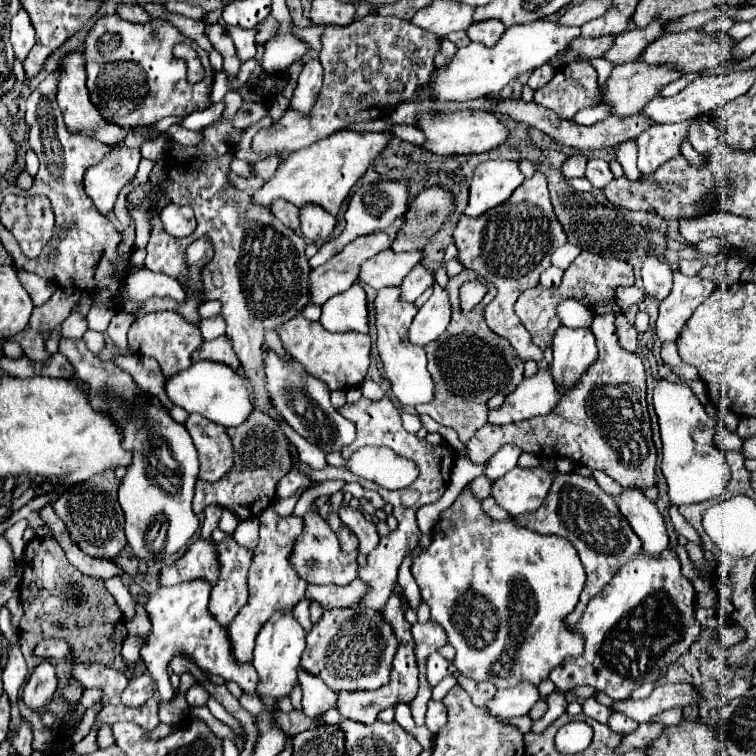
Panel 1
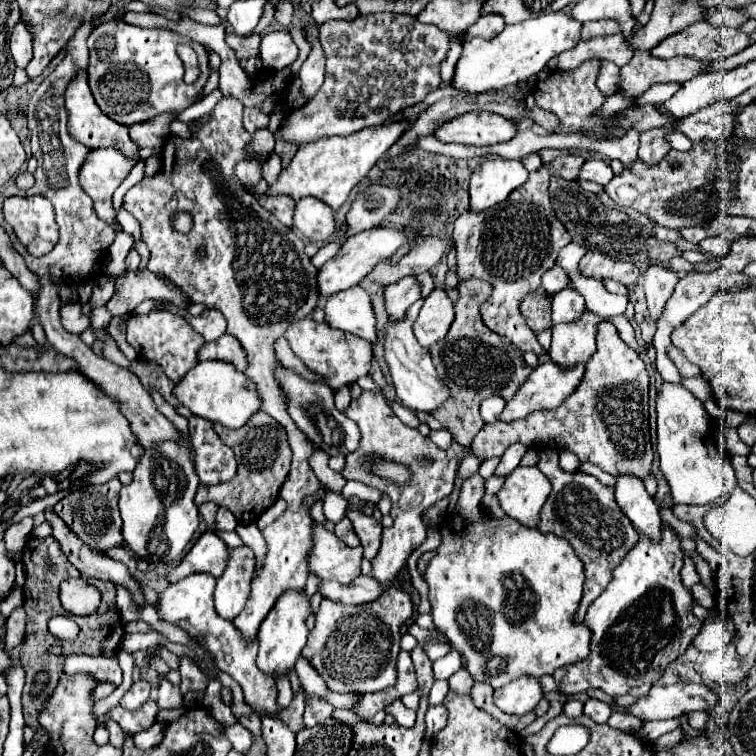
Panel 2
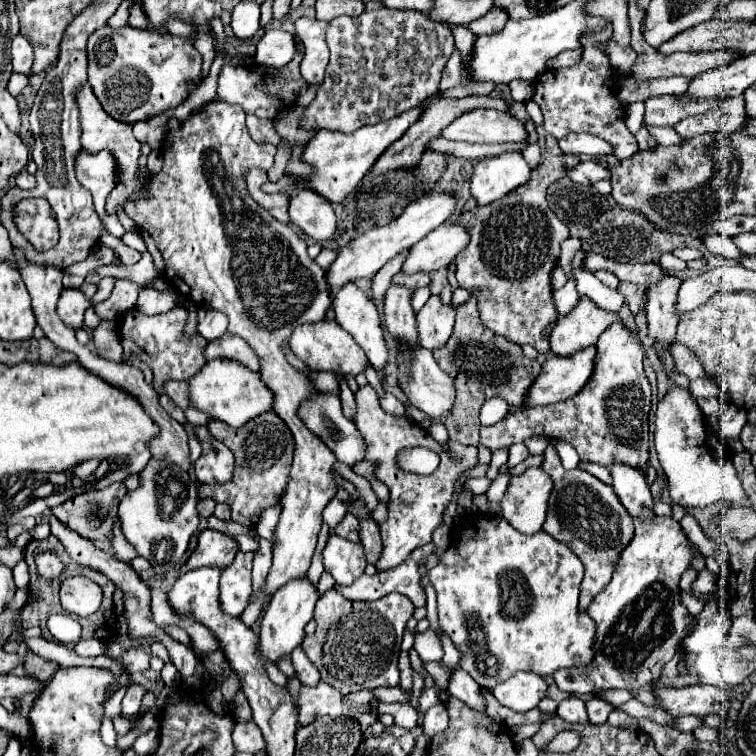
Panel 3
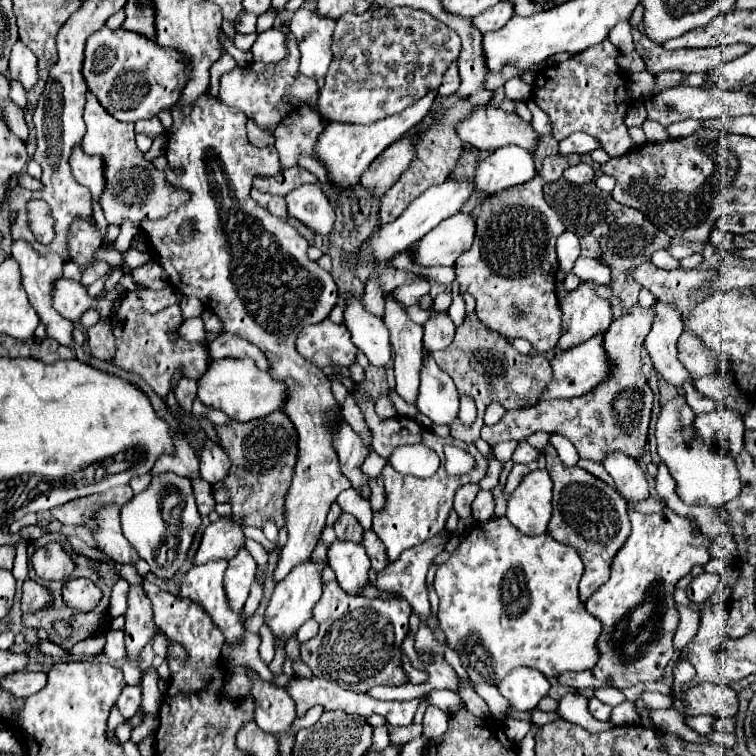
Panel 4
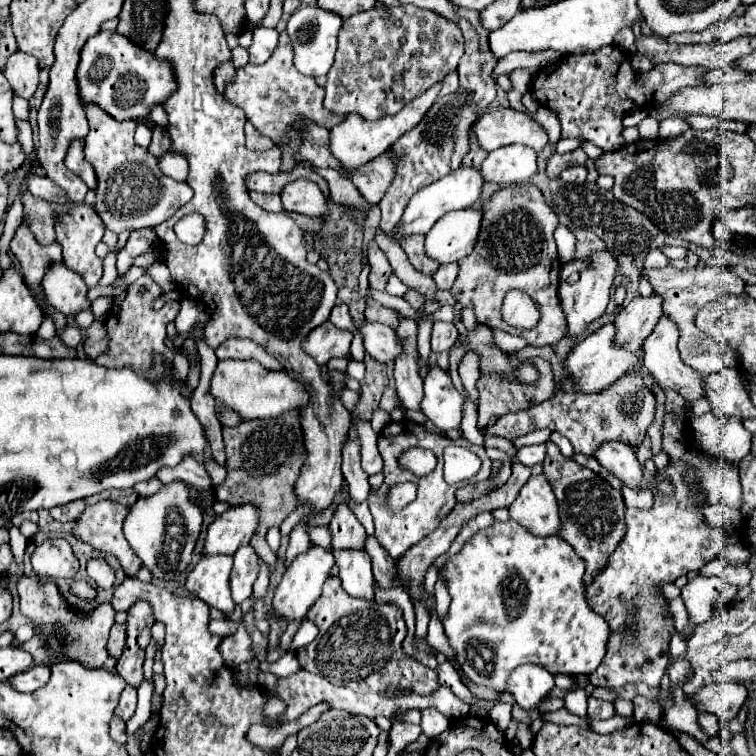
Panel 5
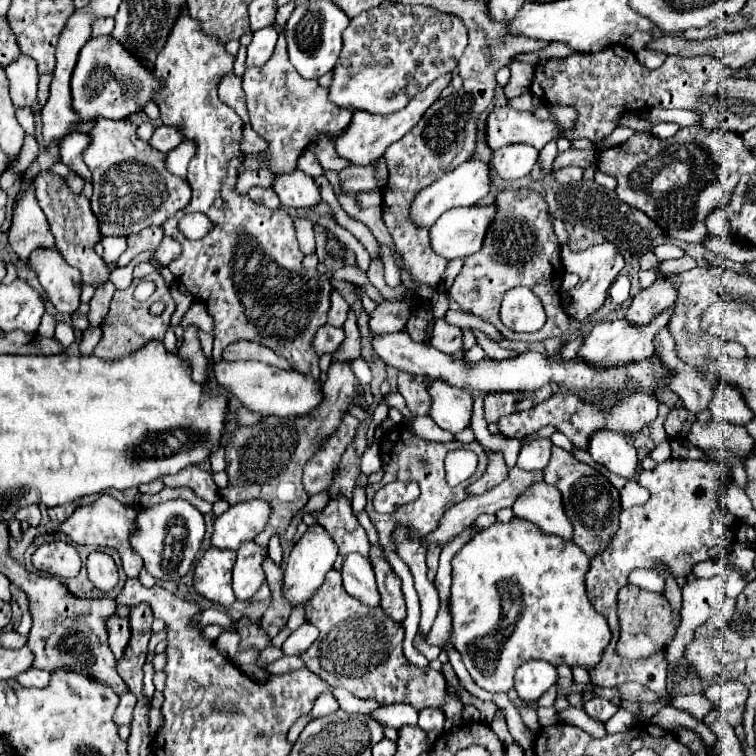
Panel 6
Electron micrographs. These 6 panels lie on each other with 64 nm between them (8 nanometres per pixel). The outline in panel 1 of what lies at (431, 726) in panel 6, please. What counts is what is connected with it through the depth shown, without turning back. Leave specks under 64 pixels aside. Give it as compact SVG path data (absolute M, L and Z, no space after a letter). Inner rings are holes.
M428 702L428 712L426 712L426 726L432 734L436 734L442 726L446 724L446 708L442 702Z

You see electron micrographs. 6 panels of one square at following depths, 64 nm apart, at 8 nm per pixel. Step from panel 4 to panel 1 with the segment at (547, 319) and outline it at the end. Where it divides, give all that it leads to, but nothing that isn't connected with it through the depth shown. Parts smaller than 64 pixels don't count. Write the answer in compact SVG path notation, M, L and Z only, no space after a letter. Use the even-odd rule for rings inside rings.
M582 154L568 156L562 164L562 174L568 178L578 178L584 174L584 166L586 166L586 156L582 156ZM536 172L532 178L524 180L524 184L520 184L520 188L516 188L516 192L504 204L484 212L478 218L462 214L454 230L454 242L458 248L460 264L492 282L498 290L496 298L484 308L488 328L506 338L516 348L520 358L532 358L540 362L544 354L532 342L530 332L520 324L518 316L514 314L514 304L524 290L538 286L540 274L552 264L550 260L554 250L568 242L568 236L552 212L546 176Z

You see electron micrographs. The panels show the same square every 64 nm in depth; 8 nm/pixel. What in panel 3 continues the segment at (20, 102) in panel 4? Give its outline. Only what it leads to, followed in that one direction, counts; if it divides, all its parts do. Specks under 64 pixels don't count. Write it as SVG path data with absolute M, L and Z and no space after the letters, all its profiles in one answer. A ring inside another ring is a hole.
M12 74L10 80L8 80L8 92L12 96L20 96L26 86L28 86L28 78L22 76L22 74Z

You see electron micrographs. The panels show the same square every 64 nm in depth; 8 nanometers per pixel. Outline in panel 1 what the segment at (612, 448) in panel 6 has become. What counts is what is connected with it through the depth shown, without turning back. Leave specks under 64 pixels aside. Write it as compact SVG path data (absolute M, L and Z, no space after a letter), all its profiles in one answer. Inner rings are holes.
M628 486L618 496L618 508L630 522L632 530L640 536L642 548L656 556L668 546L668 534L664 528L664 520L654 502L650 502L640 488Z

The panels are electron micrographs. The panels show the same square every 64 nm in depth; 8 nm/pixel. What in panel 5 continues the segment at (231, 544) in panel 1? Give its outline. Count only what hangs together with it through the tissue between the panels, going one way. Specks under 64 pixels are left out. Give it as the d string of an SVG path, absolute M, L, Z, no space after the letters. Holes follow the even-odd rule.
M240 546L238 552L234 554L234 568L230 574L230 590L232 590L232 600L236 604L242 604L246 598L252 596L252 586L258 578L258 554L256 550L248 546Z

